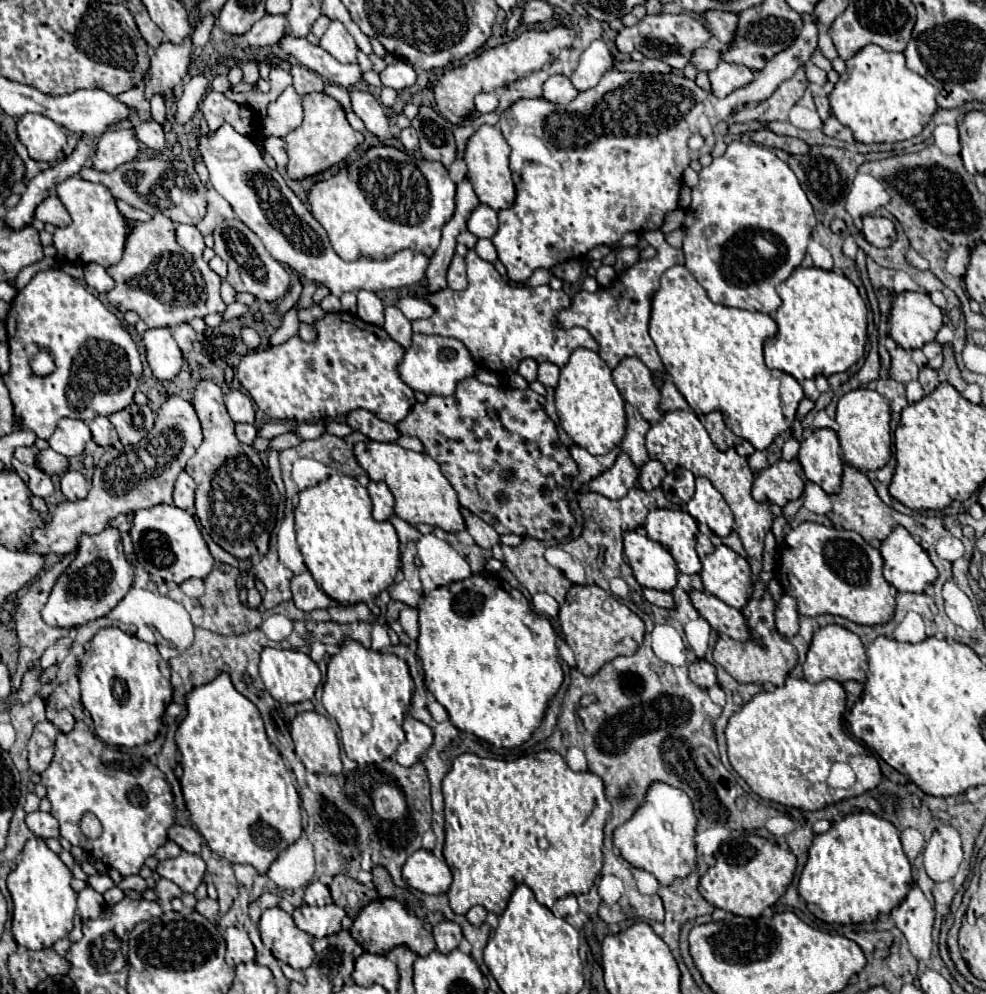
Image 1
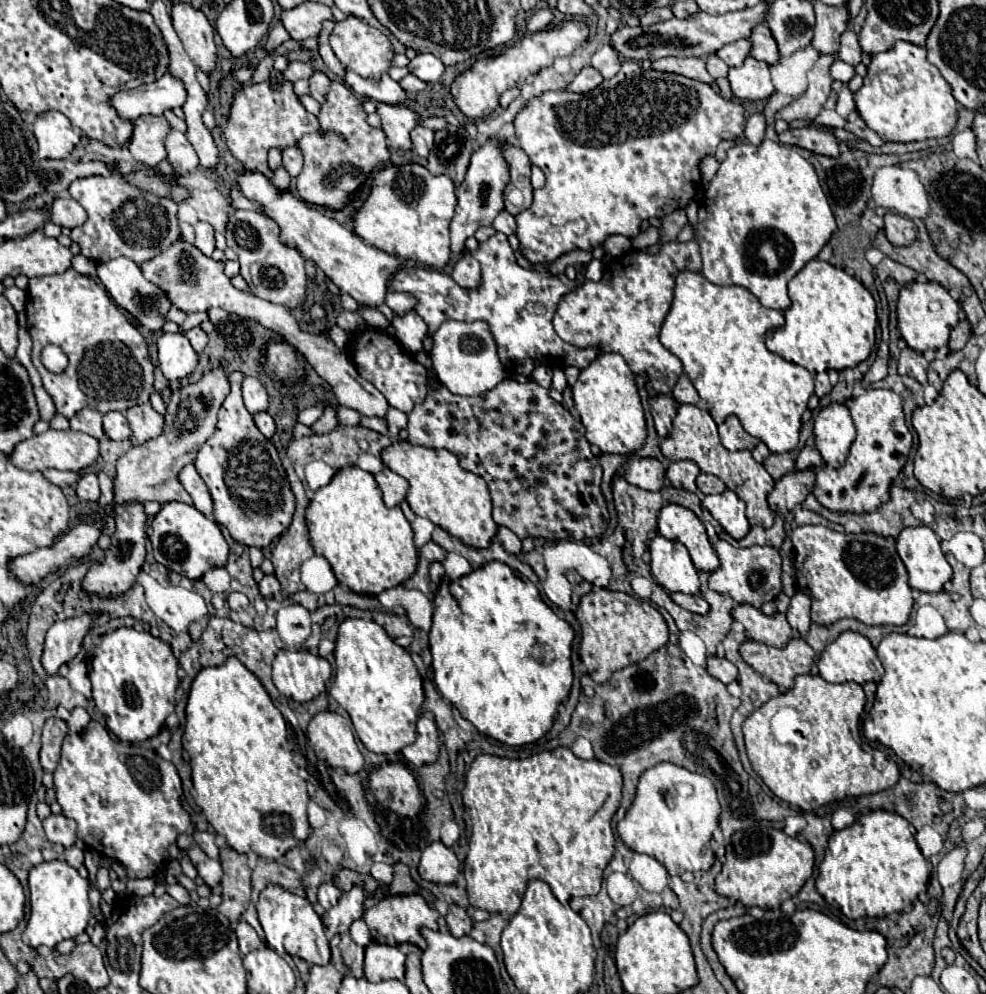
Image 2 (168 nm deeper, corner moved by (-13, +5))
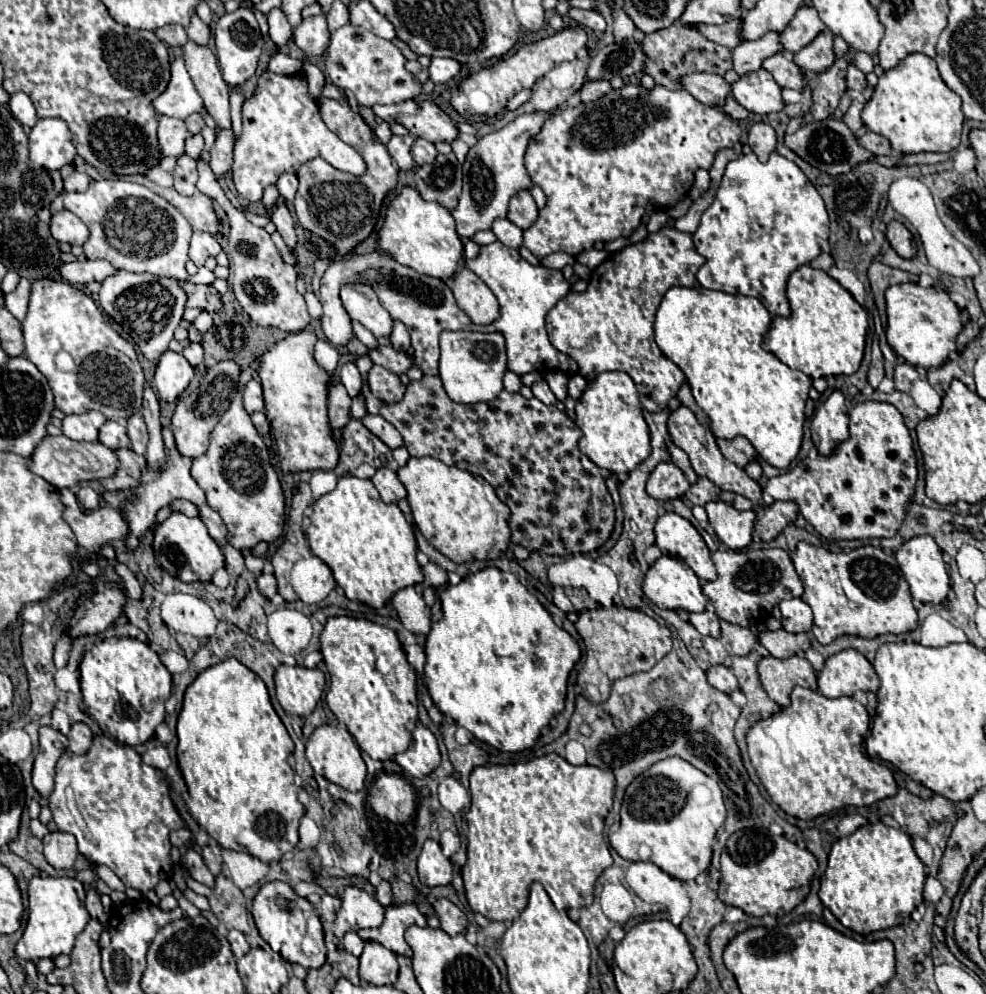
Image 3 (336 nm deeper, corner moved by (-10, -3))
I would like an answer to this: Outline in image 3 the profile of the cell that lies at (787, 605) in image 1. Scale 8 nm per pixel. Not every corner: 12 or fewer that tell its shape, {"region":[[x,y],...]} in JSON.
{"region":[[802,598],[782,600],[782,628],[810,632],[812,610]]}

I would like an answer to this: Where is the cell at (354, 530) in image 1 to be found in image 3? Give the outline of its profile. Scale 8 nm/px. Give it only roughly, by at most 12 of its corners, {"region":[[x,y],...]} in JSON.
{"region":[[342,476],[306,538],[350,600],[422,582],[410,522]]}

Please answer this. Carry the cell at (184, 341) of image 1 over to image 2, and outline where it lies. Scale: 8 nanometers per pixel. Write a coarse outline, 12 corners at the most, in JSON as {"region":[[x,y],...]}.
{"region":[[199,326],[187,334],[193,350],[197,354],[207,346],[207,334]]}

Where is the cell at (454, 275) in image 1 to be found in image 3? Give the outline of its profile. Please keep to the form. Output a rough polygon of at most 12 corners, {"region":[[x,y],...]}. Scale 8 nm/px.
{"region":[[472,270],[450,288],[474,324],[498,318],[496,296]]}

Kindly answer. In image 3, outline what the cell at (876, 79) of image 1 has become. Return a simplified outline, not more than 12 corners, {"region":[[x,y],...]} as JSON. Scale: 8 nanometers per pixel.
{"region":[[936,62],[886,70],[864,126],[898,154],[960,144],[962,100]]}

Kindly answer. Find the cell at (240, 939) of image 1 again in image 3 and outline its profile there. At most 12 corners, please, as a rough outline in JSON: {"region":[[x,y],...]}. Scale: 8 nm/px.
{"region":[[240,930],[228,932],[232,952],[242,958],[250,950]]}

